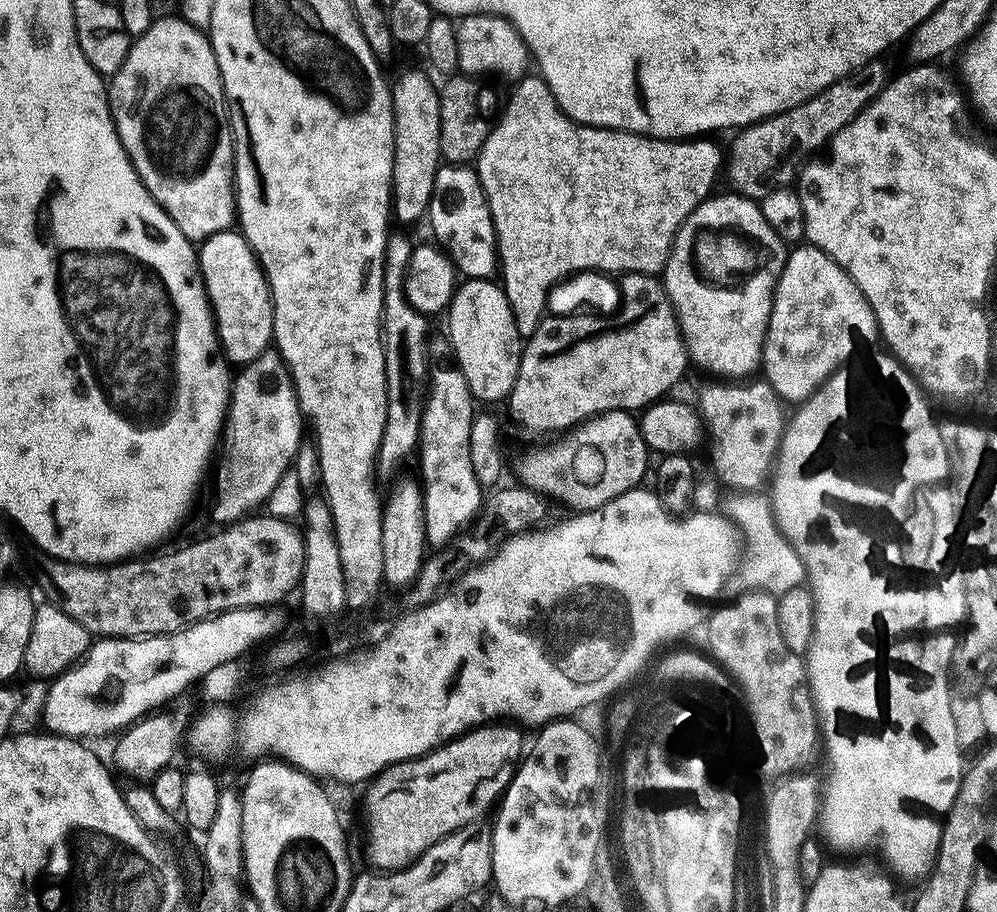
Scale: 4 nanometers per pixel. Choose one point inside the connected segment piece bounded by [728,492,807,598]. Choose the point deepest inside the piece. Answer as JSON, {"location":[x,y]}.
{"location":[774,567]}

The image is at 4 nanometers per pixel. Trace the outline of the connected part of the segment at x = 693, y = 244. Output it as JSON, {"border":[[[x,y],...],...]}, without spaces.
{"border":[[[731,195],[709,196],[684,219],[662,269],[664,290],[676,311],[689,361],[710,372],[717,372],[720,378],[738,378],[755,373],[752,371],[761,367],[760,351],[768,329],[772,292],[776,289],[776,280],[786,259],[786,245],[763,217],[759,203],[746,196]]]}

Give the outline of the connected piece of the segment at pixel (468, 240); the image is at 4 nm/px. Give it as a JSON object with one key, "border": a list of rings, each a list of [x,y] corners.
{"border":[[[441,163],[434,178],[426,224],[432,227],[432,232],[436,235],[435,243],[447,252],[456,265],[457,273],[470,280],[487,280],[497,275],[496,231],[475,167],[468,164]]]}

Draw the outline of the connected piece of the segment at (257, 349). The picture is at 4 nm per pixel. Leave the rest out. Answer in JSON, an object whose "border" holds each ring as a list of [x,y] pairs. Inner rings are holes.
{"border":[[[229,230],[207,236],[198,248],[200,277],[203,280],[204,293],[211,309],[214,321],[215,338],[222,352],[225,352],[236,366],[243,366],[259,357],[270,348],[272,339],[272,295],[268,290],[268,280],[252,253],[252,248],[239,231]]]}

